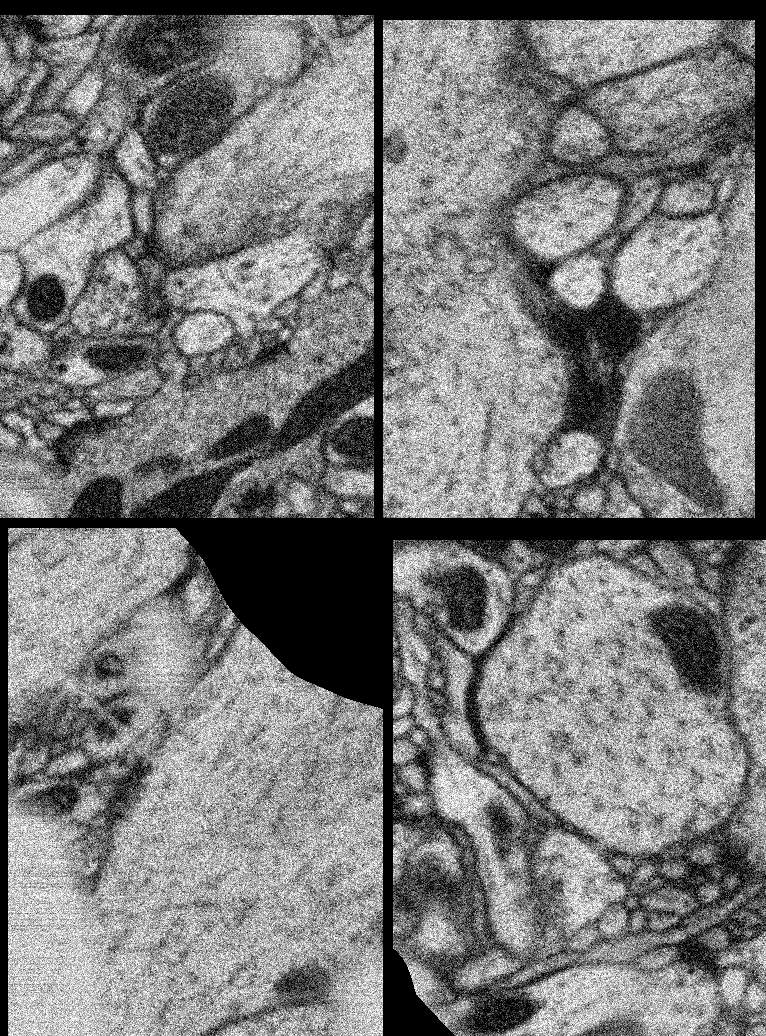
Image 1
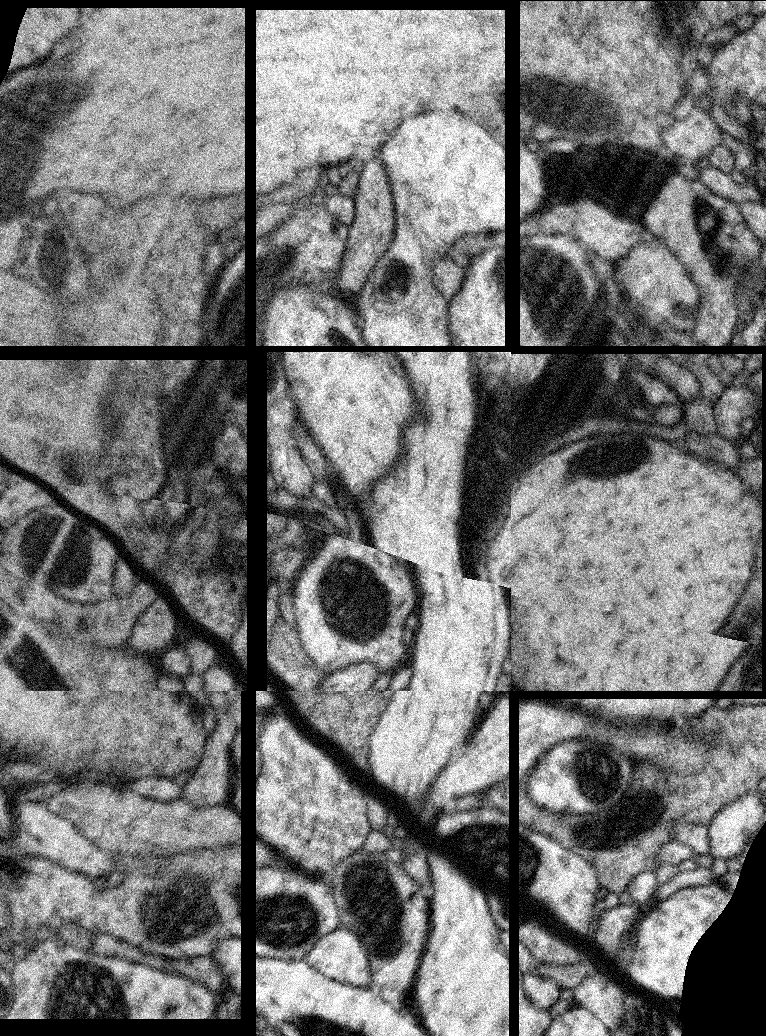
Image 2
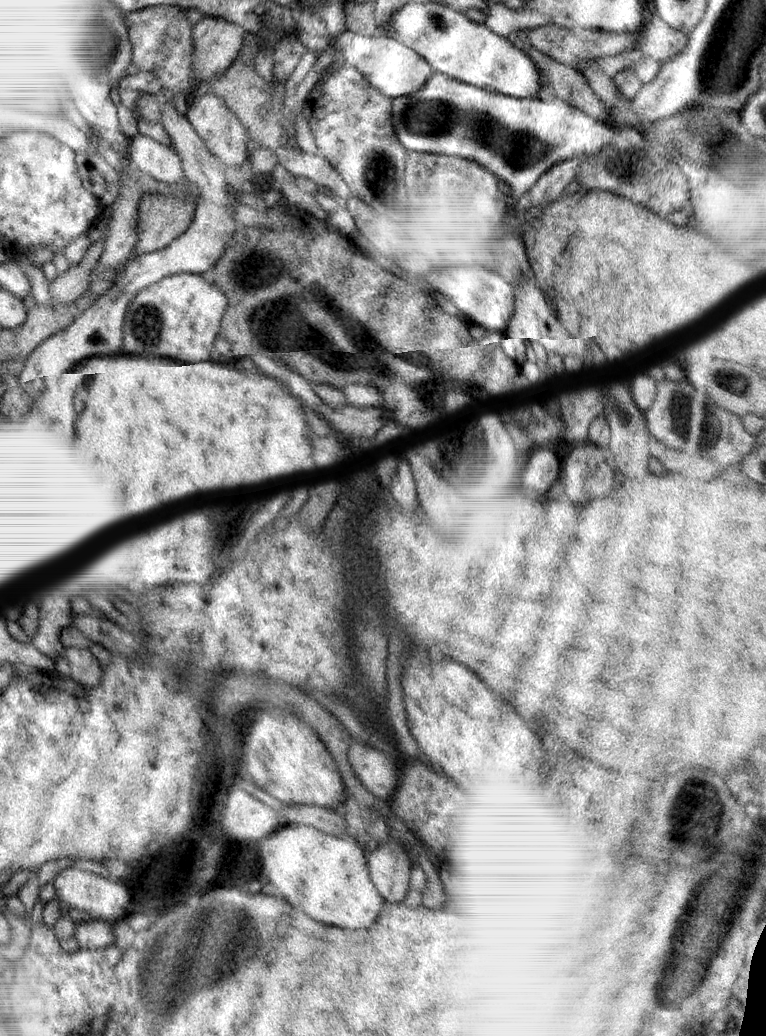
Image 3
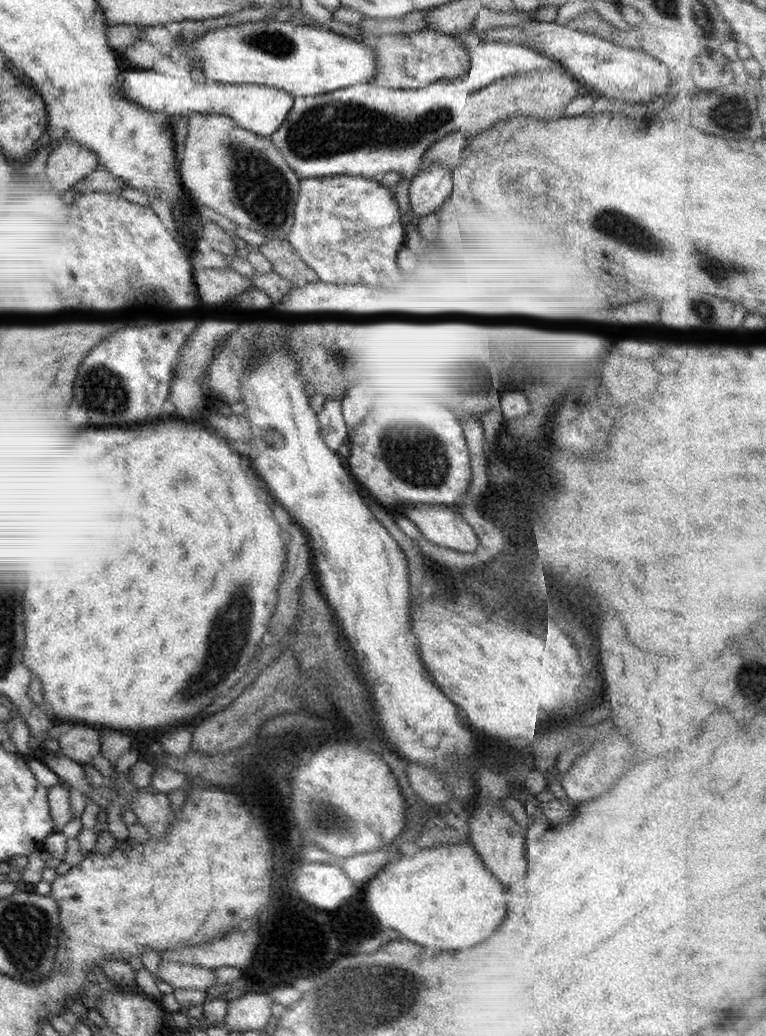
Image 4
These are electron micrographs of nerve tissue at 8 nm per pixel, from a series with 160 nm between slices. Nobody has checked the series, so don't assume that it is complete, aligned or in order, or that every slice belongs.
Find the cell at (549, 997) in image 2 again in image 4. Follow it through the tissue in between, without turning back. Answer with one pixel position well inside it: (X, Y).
(67, 163)

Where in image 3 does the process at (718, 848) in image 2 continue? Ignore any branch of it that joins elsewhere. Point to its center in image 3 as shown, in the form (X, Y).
(2, 307)

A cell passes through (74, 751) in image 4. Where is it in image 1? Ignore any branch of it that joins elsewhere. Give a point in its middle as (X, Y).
(670, 899)

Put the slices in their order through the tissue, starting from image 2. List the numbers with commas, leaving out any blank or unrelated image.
2, 4, 3, 1

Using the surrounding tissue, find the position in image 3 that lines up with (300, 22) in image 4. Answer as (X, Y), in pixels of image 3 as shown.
(456, 5)

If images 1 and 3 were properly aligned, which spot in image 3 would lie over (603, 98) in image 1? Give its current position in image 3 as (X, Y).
(426, 775)

